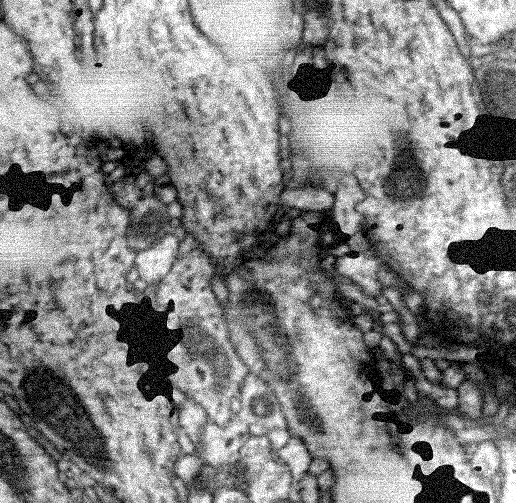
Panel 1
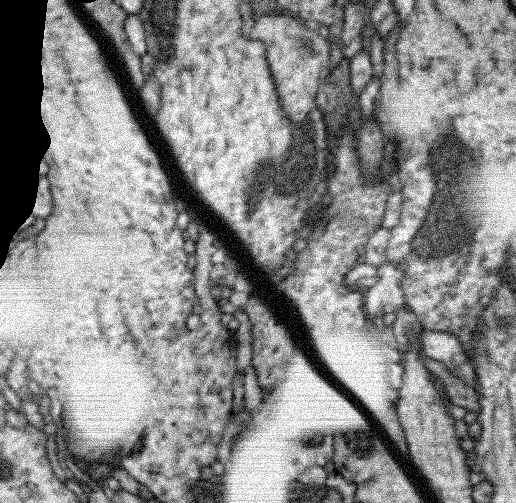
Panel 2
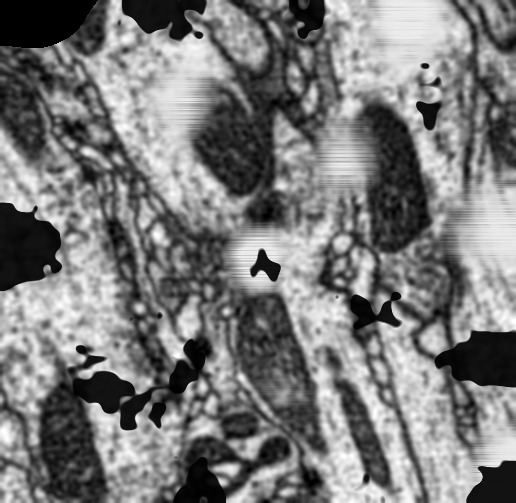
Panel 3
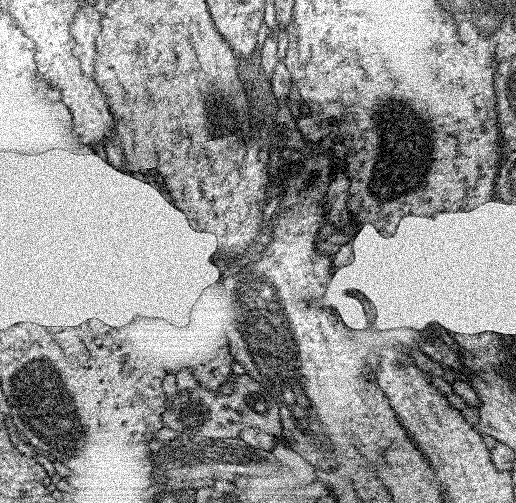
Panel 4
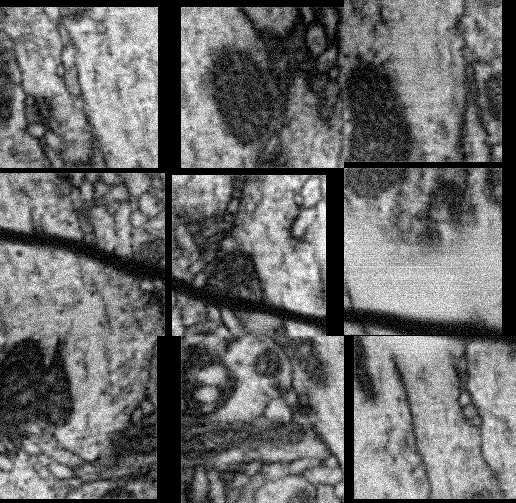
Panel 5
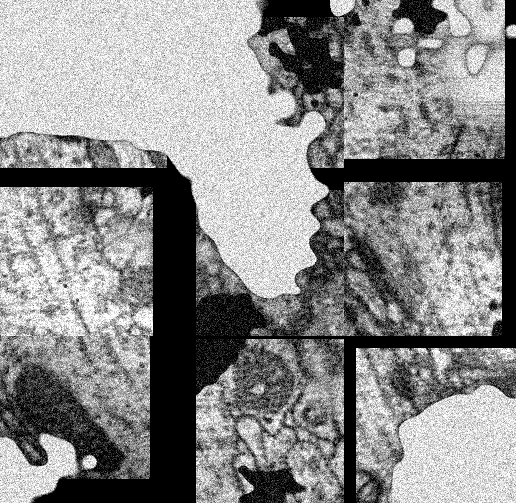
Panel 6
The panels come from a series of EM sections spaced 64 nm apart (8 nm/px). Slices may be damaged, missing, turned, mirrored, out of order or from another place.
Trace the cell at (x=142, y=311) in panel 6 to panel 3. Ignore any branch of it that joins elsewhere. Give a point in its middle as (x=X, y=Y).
(x=188, y=322)

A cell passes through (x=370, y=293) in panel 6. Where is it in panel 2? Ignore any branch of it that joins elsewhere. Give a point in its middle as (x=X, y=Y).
(x=385, y=298)

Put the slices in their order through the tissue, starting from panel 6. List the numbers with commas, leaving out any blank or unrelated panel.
6, 1, 4, 2, 5, 3

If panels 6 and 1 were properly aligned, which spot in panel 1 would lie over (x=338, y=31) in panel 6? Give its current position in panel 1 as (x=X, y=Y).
(x=302, y=10)

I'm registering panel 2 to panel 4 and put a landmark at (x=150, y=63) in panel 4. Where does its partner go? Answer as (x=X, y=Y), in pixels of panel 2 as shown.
(x=201, y=166)

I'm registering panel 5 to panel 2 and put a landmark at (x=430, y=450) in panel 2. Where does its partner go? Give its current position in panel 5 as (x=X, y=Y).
(x=419, y=368)

